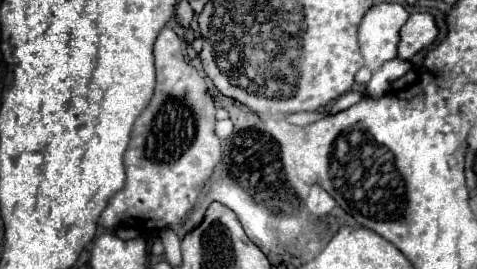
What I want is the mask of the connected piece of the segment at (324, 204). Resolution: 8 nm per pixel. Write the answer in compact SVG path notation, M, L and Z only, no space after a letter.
M312 186L310 188L310 196L306 200L306 208L316 214L316 216L322 216L322 214L328 214L332 208L336 206L334 198L320 186Z

